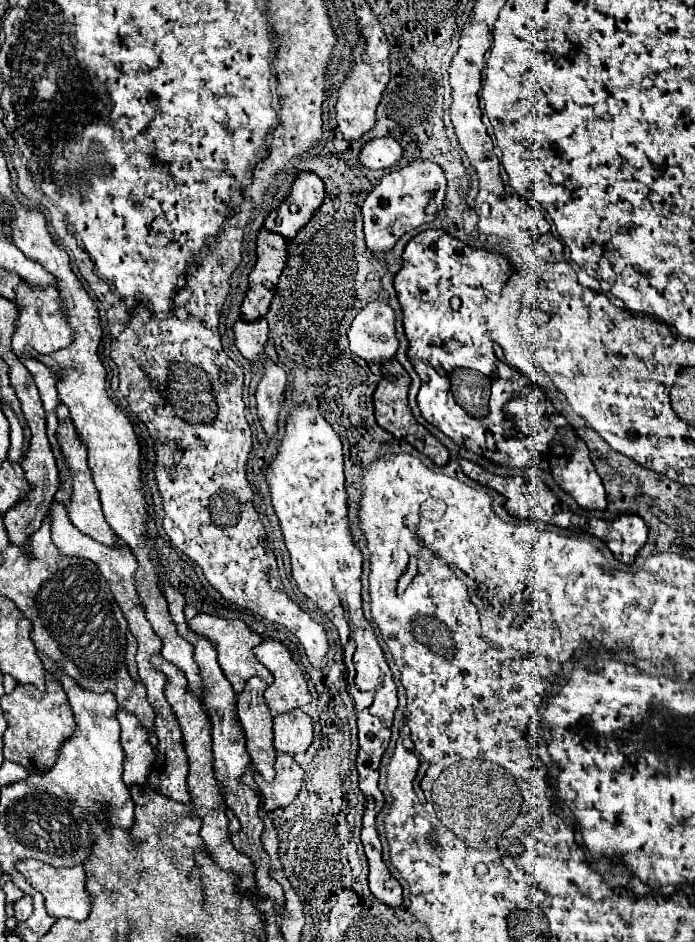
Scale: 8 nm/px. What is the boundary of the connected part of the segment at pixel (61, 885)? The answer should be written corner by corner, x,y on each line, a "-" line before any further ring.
26,859
16,863
16,871
22,873
34,889
42,893
45,899
47,913
52,917
70,917
76,921
82,921
90,913
90,895
84,889
86,873
82,865
76,867
52,867
48,863

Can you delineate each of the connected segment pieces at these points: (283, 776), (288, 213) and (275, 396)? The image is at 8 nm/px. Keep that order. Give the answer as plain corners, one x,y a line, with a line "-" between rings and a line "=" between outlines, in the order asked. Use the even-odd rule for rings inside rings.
278,755
274,769
276,769
276,779
272,783
266,783
260,773
254,775
256,785
264,793
266,811
274,811
274,809
290,805
294,797
298,795
302,777
304,777
302,767
290,755
=
302,171
296,175
288,197
278,205
276,211
266,217
264,227
280,233
286,239
294,237
294,233
298,233
298,229
310,221
318,205
322,205
322,199
324,183
314,173
=
264,361
264,375
256,387
256,403
258,403
258,419
264,431
274,437
278,427
278,411
280,411
280,397
286,385
286,373
274,361

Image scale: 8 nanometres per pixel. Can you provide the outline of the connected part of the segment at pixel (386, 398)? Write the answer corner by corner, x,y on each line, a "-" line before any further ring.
388,359
382,363
382,381
378,383
374,391
374,409
376,409
376,421
380,427
384,427
388,433
392,433
396,439
406,439
412,443
420,453
424,453
428,459
432,459
436,465
448,463
448,449
426,429
422,427
408,407
408,387
410,387
410,375
406,369
396,361

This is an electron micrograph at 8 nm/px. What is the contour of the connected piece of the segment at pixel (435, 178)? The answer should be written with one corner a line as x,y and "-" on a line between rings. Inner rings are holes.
414,159
408,167
384,175
362,205
364,235
368,247
372,251
390,251
404,233
434,221
436,213
442,209
444,195
446,195
444,171
440,165
428,159

